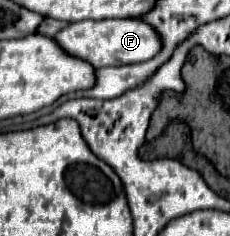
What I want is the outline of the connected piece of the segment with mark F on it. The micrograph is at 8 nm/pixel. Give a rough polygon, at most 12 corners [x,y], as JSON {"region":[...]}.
{"region":[[142,19],[76,21],[56,41],[94,67],[162,51]]}

